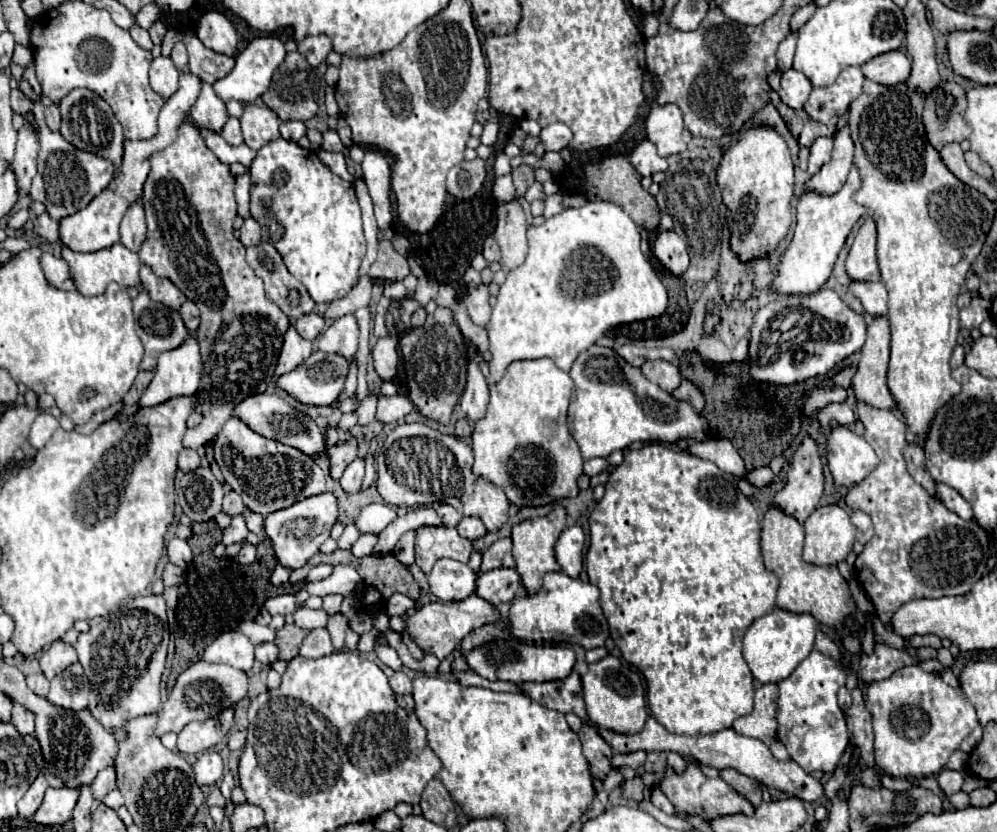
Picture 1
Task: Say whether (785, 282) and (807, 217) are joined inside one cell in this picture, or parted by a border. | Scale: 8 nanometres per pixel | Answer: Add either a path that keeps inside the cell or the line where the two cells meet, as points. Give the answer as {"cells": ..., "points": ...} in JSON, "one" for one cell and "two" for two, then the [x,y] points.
{"cells":"one","points":[[800,274]]}

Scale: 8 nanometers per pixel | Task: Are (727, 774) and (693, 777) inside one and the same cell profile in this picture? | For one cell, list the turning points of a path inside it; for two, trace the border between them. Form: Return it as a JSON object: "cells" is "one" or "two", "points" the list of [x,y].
{"cells":"two","points":[[720,777],[726,783],[729,783],[740,795],[746,797],[755,808]]}

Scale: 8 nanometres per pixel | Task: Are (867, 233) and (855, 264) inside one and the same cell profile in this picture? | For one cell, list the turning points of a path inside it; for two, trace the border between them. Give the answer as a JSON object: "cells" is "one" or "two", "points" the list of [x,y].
{"cells":"one","points":[[857,249]]}

